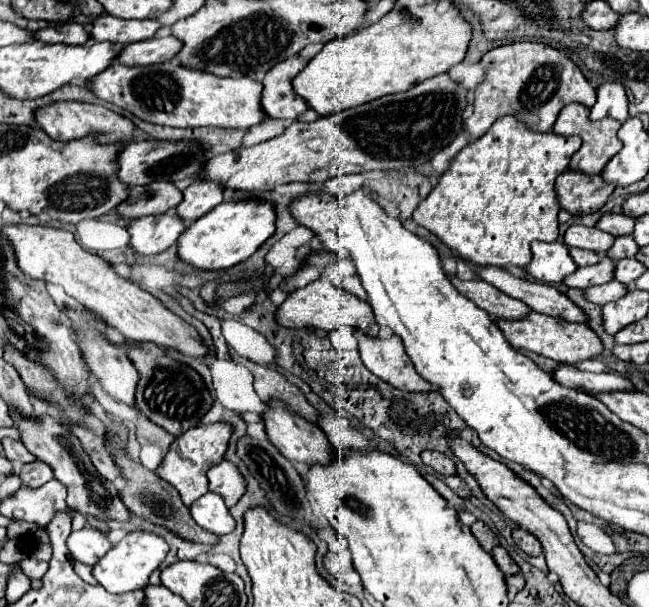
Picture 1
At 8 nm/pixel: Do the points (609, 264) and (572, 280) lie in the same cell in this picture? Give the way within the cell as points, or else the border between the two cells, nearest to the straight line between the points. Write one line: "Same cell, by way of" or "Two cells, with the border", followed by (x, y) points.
Same cell, by way of (590, 273)

